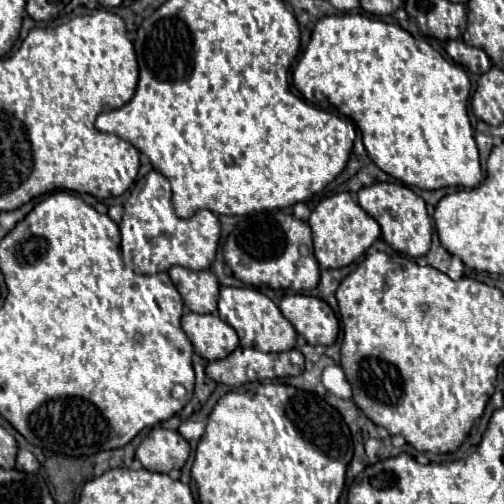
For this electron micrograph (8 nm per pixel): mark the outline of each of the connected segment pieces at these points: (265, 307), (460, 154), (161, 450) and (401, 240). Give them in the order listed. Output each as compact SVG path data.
M221 287L219 317L237 331L243 347L269 351L269 353L281 353L295 347L295 339L297 339L295 327L283 317L279 307L267 295L263 295L253 287Z
M343 13L343 15L329 15L323 17L311 35L311 41L307 45L307 49L303 51L297 67L293 69L293 83L297 87L297 91L305 97L307 103L311 103L317 109L323 111L331 111L331 113L339 113L345 115L347 119L351 119L361 135L363 135L363 145L371 157L371 161L385 171L387 175L403 181L405 185L415 185L419 189L427 189L427 191L435 191L435 189L443 189L443 187L477 187L483 179L484 174L480 165L480 156L477 143L474 137L474 128L469 121L467 115L467 101L470 98L471 82L465 69L459 67L459 64L449 63L441 57L439 51L435 51L427 41L417 41L411 33L407 33L405 29L401 29L399 25L391 25L391 23L383 23L379 19L371 19L367 15L361 13Z
M153 427L149 431L149 435L141 441L141 445L137 447L135 457L141 461L141 465L149 471L157 471L157 473L169 473L171 469L181 469L189 457L189 443L177 433L177 431L169 431L163 427Z
M375 183L369 187L363 187L357 193L357 203L361 209L371 215L379 227L381 227L381 237L385 243L389 243L395 251L407 255L407 257L423 257L429 247L431 247L431 219L425 209L425 201L417 197L409 187L401 183Z

